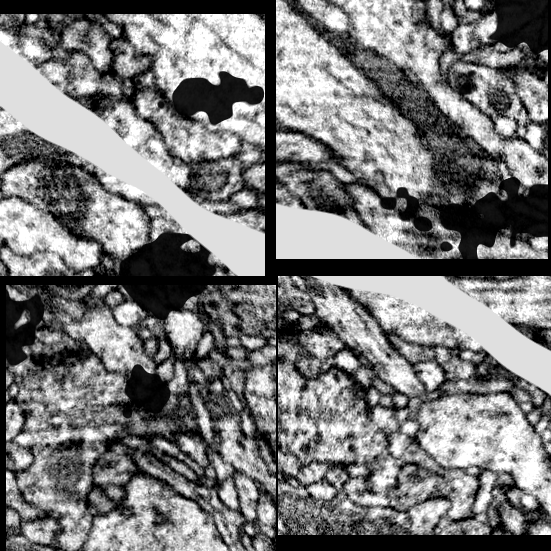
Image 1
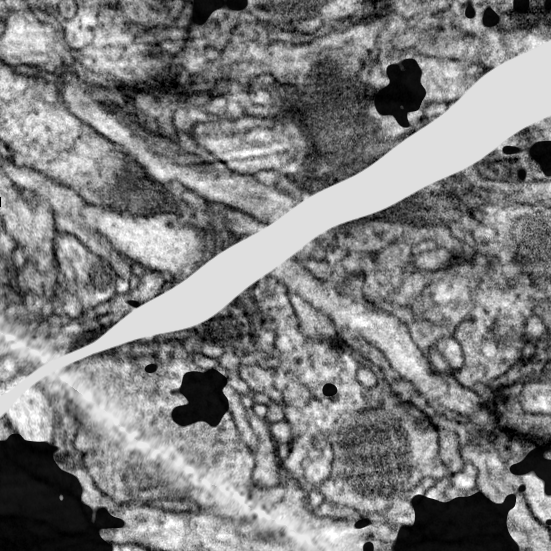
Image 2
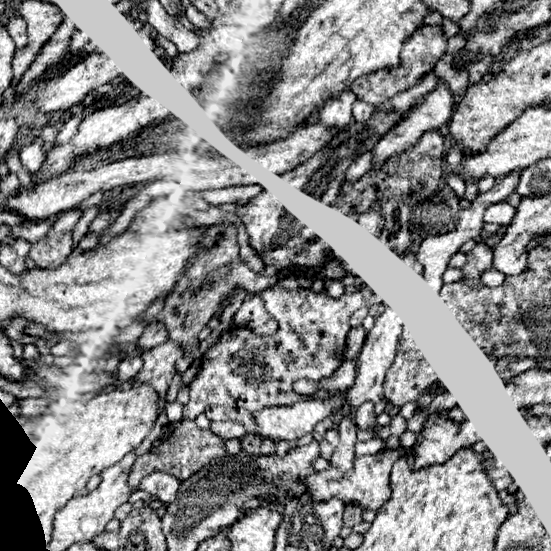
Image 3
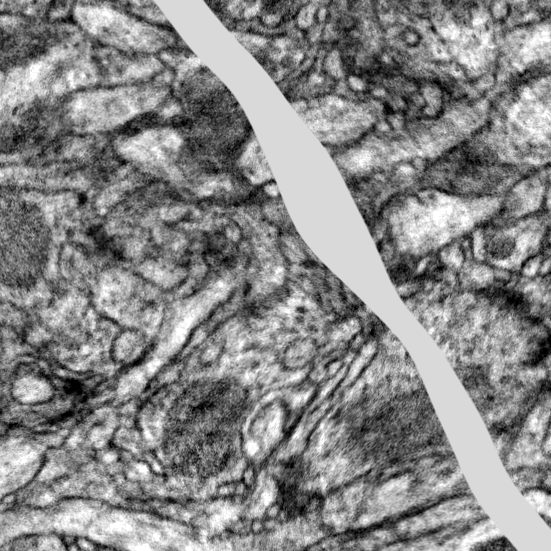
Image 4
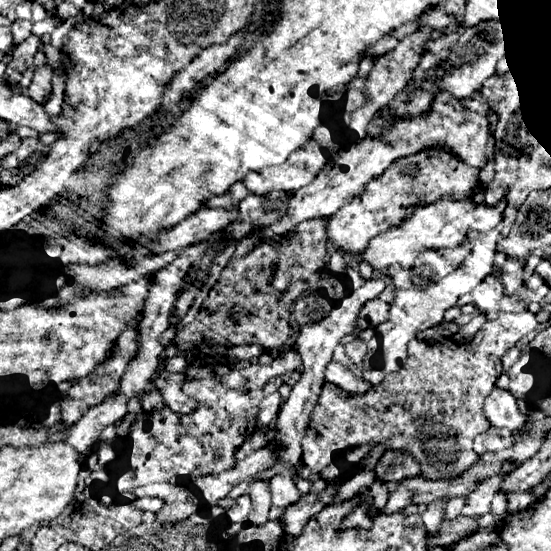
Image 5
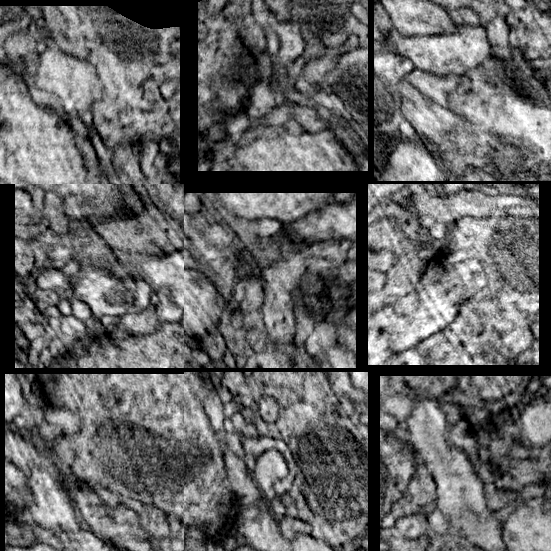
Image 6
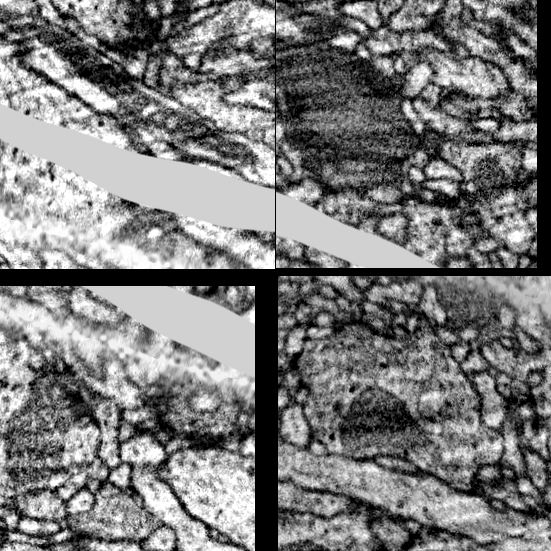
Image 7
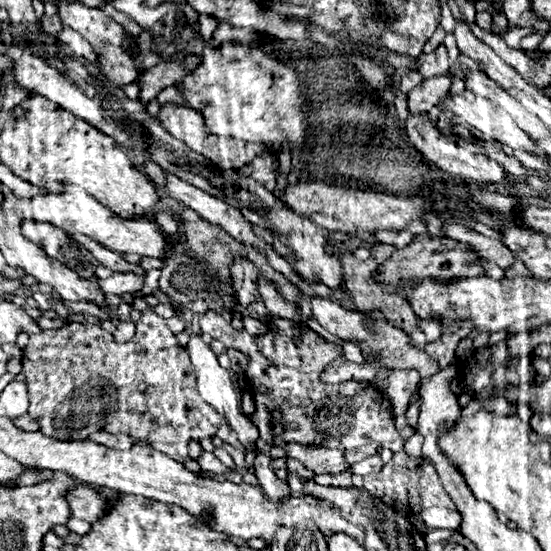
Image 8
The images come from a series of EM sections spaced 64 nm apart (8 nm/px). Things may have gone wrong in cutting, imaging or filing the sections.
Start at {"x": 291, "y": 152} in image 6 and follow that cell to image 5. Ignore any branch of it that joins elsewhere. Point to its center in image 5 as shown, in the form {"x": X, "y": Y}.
{"x": 301, "y": 168}

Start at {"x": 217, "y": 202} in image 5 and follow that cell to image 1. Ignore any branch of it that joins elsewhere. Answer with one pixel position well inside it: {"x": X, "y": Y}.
{"x": 249, "y": 154}

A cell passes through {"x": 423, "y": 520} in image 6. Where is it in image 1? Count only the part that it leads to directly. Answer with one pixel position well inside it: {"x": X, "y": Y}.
{"x": 337, "y": 477}

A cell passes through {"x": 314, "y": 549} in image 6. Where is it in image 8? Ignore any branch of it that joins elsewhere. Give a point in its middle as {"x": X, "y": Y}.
{"x": 277, "y": 490}

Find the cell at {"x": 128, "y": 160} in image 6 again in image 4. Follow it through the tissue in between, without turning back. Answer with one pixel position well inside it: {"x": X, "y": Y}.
{"x": 465, "y": 92}

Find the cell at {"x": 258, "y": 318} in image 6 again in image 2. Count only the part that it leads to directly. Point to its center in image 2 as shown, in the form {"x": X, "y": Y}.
{"x": 382, "y": 448}

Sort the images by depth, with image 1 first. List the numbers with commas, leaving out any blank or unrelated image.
1, 5, 3, 8, 7, 2, 4, 6

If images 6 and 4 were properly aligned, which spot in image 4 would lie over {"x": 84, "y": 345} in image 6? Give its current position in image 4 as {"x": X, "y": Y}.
{"x": 520, "y": 307}

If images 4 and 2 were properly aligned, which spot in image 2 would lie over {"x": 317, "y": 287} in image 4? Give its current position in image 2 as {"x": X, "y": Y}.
{"x": 272, "y": 325}

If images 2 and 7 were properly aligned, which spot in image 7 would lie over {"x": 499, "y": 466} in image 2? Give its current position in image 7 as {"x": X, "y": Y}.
{"x": 157, "y": 464}

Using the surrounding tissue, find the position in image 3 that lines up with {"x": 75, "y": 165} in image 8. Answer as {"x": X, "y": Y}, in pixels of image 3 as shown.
{"x": 521, "y": 90}

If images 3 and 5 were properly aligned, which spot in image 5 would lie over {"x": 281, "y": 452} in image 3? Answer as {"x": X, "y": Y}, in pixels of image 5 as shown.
{"x": 190, "y": 521}

